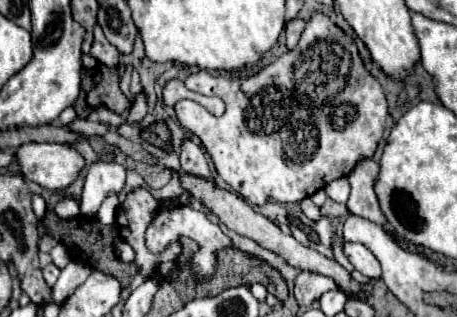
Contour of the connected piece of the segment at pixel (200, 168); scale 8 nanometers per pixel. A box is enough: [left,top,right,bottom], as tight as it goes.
[180,138,212,180]

